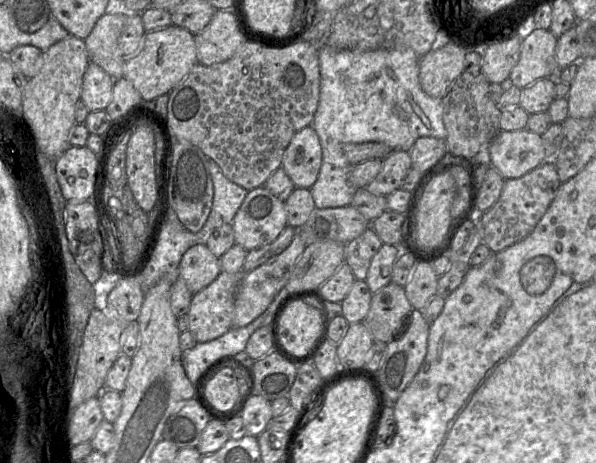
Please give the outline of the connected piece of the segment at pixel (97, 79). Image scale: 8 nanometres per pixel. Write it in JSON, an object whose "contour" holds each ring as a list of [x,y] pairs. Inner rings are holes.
{"contour":[[[89,62],[83,75],[80,100],[89,112],[105,110],[112,100],[115,80],[99,65]]]}

